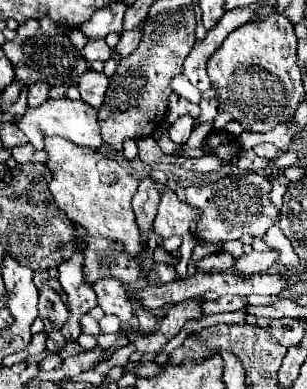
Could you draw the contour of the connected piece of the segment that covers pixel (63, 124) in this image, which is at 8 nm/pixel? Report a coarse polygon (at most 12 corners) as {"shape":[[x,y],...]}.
{"shape":[[82,100],[28,106],[16,126],[30,144],[46,136],[102,144],[96,108]]}

